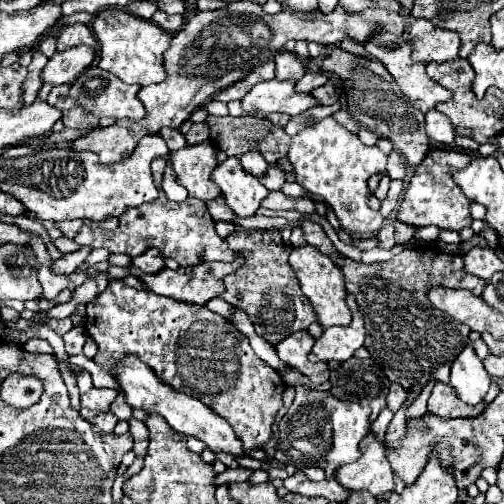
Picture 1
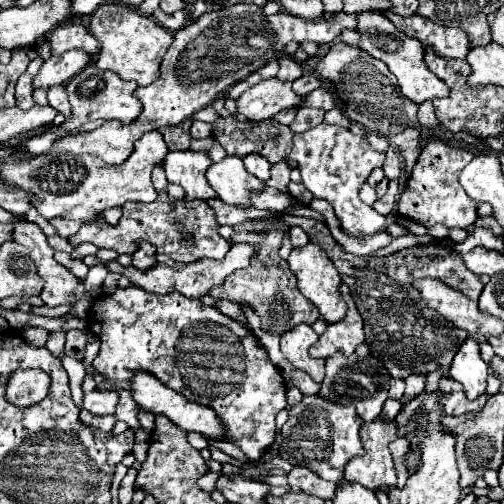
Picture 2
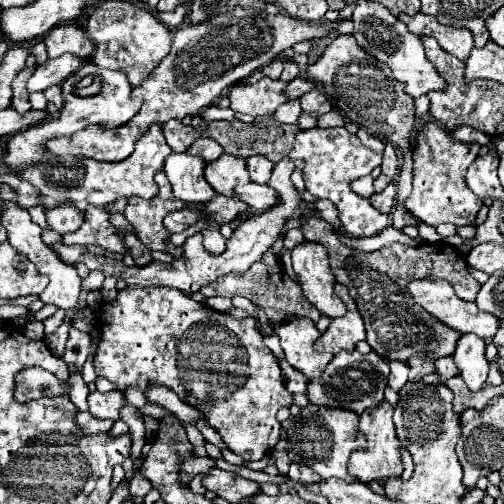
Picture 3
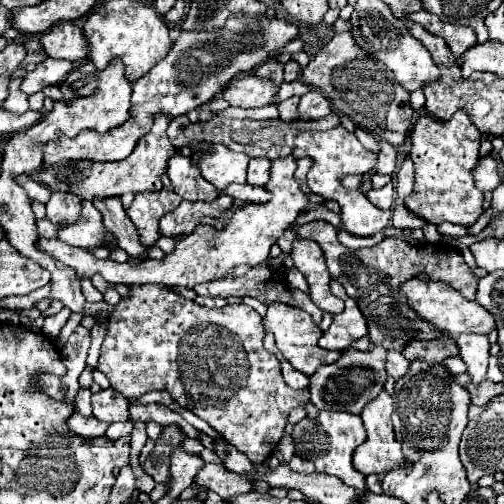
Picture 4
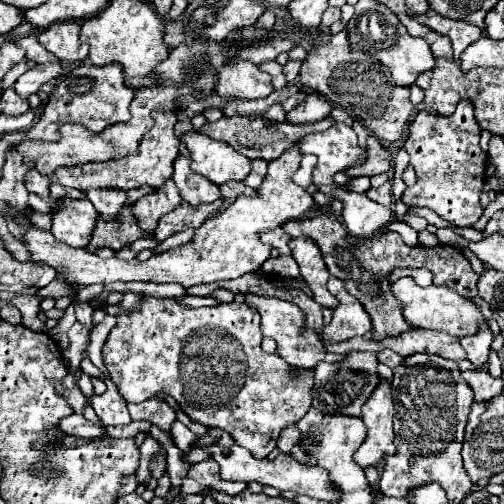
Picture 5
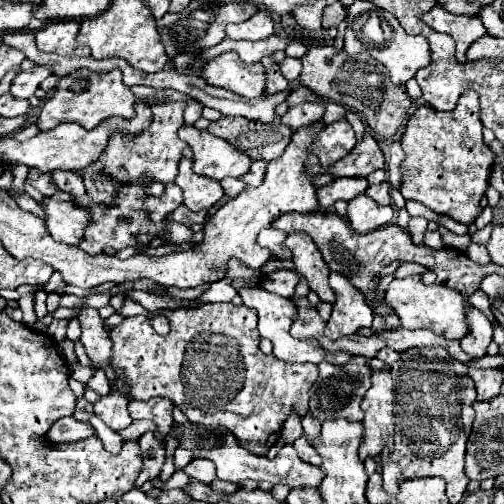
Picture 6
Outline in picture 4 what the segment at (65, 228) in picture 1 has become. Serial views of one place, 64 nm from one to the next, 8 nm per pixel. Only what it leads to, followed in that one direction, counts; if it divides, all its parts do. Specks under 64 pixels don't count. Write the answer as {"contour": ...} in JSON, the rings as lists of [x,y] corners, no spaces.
{"contour":[[[54,192],[46,204],[46,218],[56,226],[70,224],[80,214],[80,196],[70,192]]]}

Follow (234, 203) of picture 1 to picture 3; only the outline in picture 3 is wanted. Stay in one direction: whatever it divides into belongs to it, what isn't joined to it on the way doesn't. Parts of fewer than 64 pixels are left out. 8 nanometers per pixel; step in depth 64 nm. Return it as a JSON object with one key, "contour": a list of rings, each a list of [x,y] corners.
{"contour":[[[226,152],[220,158],[216,158],[214,162],[206,164],[204,176],[206,176],[208,184],[218,194],[224,194],[224,196],[232,196],[234,186],[250,182],[246,160],[240,156],[226,154]]]}

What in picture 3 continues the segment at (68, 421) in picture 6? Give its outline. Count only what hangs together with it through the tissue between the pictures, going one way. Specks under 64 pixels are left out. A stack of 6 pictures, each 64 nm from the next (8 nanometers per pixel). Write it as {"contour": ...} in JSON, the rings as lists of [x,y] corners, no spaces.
{"contour":[[[78,412],[76,414],[76,426],[86,434],[86,436],[94,436],[94,434],[104,434],[110,430],[114,422],[112,420],[98,420],[88,412]]]}

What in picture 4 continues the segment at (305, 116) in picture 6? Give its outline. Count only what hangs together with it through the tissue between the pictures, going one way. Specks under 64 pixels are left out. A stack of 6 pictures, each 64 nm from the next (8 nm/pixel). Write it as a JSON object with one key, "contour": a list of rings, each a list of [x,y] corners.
{"contour":[[[310,90],[308,94],[300,98],[298,112],[300,112],[300,120],[318,120],[322,116],[328,116],[332,110],[330,110],[328,100],[320,92]]]}

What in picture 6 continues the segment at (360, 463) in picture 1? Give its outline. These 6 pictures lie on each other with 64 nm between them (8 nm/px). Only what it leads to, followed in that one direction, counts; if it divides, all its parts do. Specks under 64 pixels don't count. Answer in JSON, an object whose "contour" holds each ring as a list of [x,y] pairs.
{"contour":[[[372,370],[372,388],[364,394],[364,438],[360,444],[360,458],[378,456],[384,446],[392,448],[394,444],[394,384],[390,370]]]}

